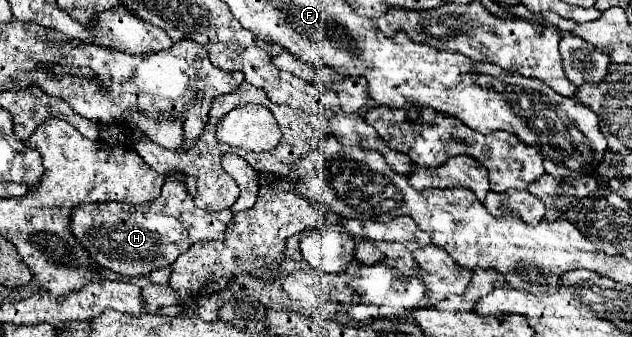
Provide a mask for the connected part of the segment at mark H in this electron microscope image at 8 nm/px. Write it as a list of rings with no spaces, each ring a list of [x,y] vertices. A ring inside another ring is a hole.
[[[235,153],[223,155],[223,169],[237,181],[241,195],[231,209],[225,211],[205,211],[195,207],[193,197],[181,183],[183,173],[167,177],[161,197],[143,205],[125,203],[81,203],[71,211],[71,233],[89,251],[89,257],[109,271],[125,277],[149,275],[157,269],[169,267],[183,251],[187,251],[197,241],[223,241],[227,225],[233,221],[237,211],[247,211],[255,205],[259,181],[257,171],[249,167],[245,159]]]

